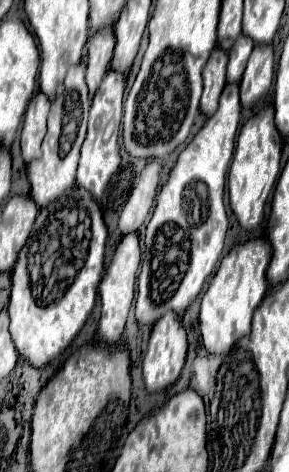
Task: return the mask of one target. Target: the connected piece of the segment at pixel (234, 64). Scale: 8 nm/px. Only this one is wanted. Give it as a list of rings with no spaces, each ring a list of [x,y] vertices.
[[[240,35],[234,47],[230,49],[230,61],[228,61],[228,83],[238,83],[242,79],[242,73],[246,69],[248,57],[254,49],[254,41],[246,35]]]

